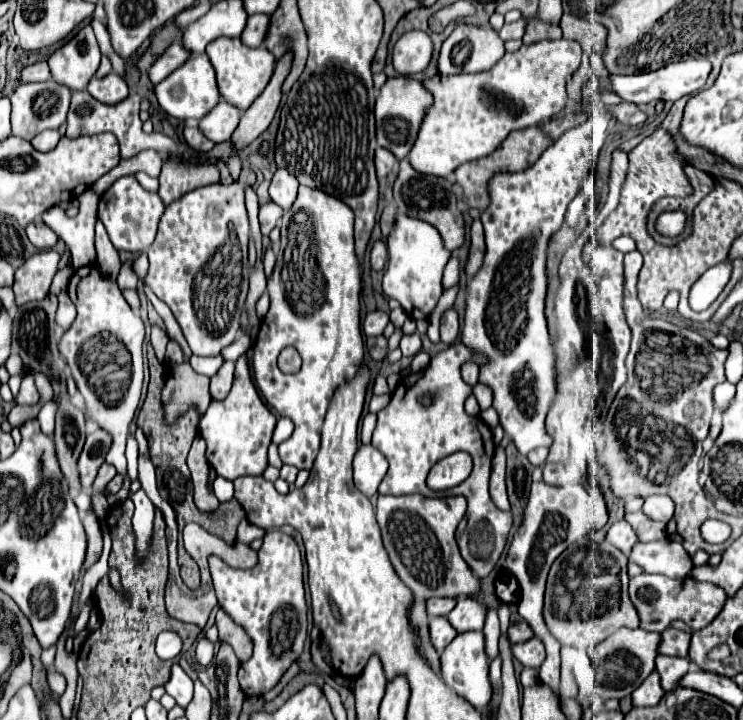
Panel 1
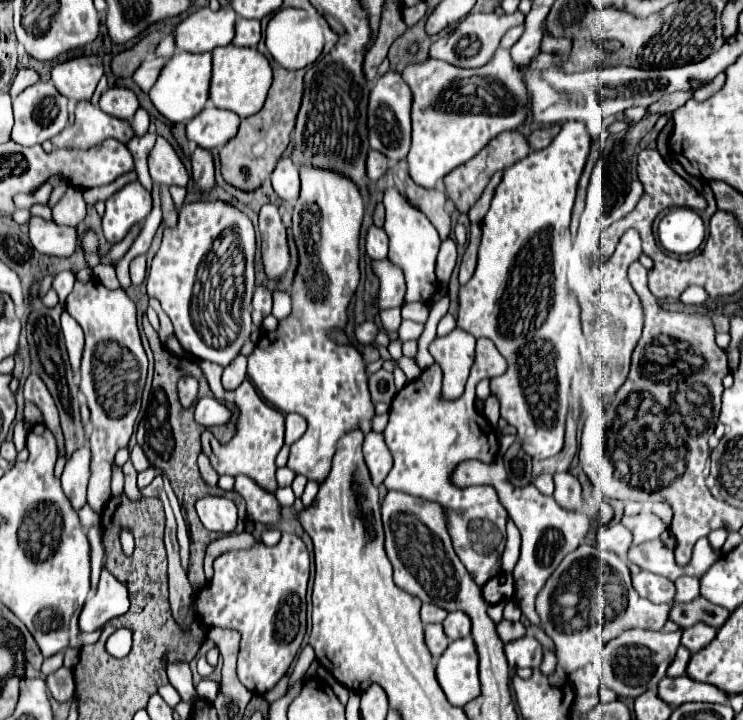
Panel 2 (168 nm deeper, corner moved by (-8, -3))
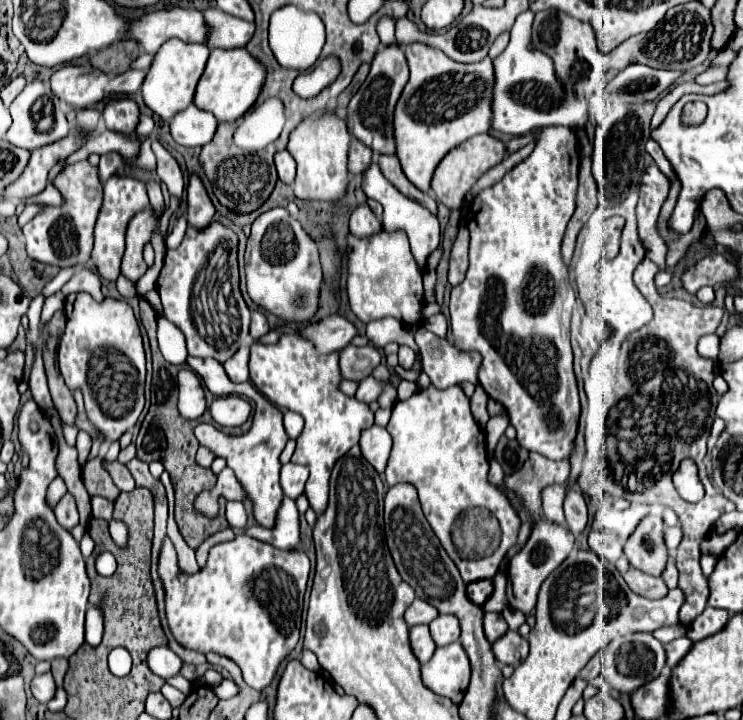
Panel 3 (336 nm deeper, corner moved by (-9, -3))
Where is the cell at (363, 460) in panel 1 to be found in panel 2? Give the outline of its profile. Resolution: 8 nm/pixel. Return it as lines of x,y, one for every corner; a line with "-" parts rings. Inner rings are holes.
370,432
364,438
364,460
368,464
372,482
380,486
392,468
392,456
384,442
384,434

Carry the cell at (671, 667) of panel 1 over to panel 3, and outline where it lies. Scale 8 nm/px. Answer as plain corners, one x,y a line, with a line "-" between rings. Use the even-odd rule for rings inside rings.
677,638
677,640
673,640
673,642
669,642
665,648
667,648
667,666
669,668
675,668
679,662
681,662
681,658
689,652
689,648
693,646
693,642
689,640
689,638

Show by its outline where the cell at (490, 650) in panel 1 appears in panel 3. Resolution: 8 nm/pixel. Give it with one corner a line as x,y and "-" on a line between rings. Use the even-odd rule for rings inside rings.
499,570
492,578
493,581
493,594
491,598
483,604
485,612
501,612
507,606
507,577
506,572

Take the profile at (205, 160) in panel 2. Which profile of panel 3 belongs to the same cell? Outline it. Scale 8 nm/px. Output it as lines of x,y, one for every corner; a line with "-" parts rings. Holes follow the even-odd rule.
191,174
187,188
187,220
195,228
205,228
215,214
215,206
197,174

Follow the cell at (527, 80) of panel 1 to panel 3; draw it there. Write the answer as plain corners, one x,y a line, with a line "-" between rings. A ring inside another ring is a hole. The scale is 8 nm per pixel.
413,42
403,48
411,76
395,106
397,158
405,176
423,192
431,190
431,178
439,162
475,134
489,132
493,122
493,60
461,64
425,44

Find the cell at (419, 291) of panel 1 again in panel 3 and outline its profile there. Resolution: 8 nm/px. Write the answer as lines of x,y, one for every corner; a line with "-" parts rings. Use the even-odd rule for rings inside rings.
373,162
369,166
369,170
365,172
365,182
363,182
363,190
367,194
367,198
373,198
377,202
381,202
383,206
383,228
387,232
405,232
411,244
411,254
415,258
415,262
419,264
419,268
425,268
429,254
439,246
439,220
437,216
431,216
431,212
427,212
421,204
415,204
413,200
407,200
407,196
399,194
399,190
393,184
387,184
387,180
381,176
377,162

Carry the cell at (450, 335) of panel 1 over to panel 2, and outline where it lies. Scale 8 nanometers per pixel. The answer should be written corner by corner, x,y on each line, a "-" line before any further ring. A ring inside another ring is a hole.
454,328
448,336
436,336
428,346
434,362
442,368
442,396
446,400
454,400
464,392
474,364
474,346
476,338
460,328

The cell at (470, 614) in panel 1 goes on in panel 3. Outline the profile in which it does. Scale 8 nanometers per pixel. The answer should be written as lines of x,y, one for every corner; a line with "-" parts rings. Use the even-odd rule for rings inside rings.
445,614
445,616
437,616
431,624
431,636
435,640
437,646
447,646
451,642
457,642
459,636
461,636
461,626
459,626
459,620
457,616
451,616
451,614

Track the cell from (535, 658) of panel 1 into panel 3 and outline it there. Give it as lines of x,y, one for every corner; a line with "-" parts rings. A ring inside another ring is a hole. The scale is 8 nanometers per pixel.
507,632
501,640
493,644
493,652
499,664
519,666
529,656
529,642
519,632

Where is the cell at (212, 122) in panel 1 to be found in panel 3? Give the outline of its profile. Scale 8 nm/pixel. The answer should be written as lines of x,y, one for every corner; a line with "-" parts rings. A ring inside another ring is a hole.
191,104
171,120
171,136
181,146
205,146
213,140
217,126
219,122
211,112

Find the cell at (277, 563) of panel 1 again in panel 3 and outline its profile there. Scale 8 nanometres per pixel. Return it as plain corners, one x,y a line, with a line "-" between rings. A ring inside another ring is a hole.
239,534
231,542
223,542
211,548
207,566
201,568
197,574
183,574
177,566
177,554
167,538
159,556
159,576
165,584
165,612
167,622
173,636
185,648
201,650
201,652
219,652
227,654
243,672
243,680
255,688
267,688
281,662
289,656
299,640
301,628
301,612
303,612
303,594
307,586
310,573
310,560
301,548
293,550
279,550
271,544
259,542
247,534

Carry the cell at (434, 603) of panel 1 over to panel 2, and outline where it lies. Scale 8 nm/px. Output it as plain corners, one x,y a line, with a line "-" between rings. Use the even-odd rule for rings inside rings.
422,604
420,618
422,618
424,624
428,624
428,622
442,622
446,616
448,616
446,610
442,610
438,606
432,606
432,604

